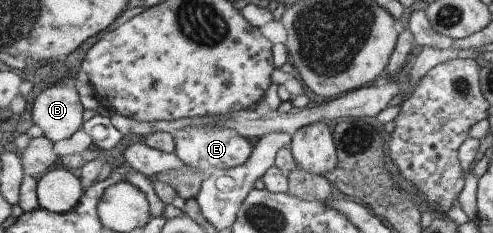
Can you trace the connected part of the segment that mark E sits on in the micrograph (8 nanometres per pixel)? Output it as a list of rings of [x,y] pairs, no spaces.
[[[214,125],[192,126],[174,132],[176,155],[193,169],[209,174],[217,170],[229,170],[244,165],[254,153],[254,146],[237,131],[230,128],[216,128]]]

